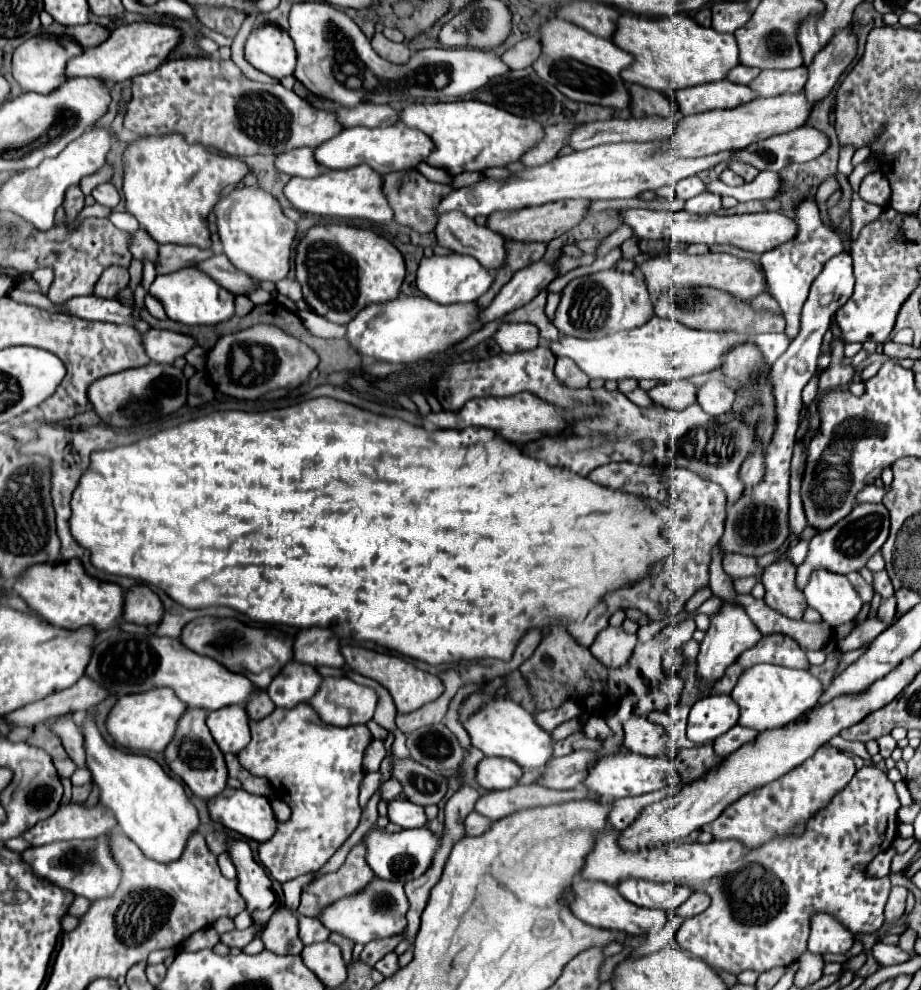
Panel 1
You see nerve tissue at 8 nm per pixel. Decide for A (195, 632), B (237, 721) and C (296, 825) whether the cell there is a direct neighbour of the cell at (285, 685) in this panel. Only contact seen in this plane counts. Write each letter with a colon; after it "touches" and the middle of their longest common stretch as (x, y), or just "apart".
A: touches (279, 673)
B: apart
C: touches (293, 706)

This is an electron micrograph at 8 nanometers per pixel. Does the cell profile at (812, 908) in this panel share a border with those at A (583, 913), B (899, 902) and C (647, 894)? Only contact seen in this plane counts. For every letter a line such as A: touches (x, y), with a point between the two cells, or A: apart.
A: touches (598, 880)
B: touches (885, 904)
C: touches (656, 881)

